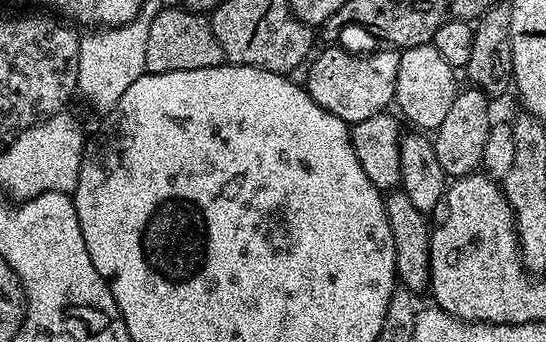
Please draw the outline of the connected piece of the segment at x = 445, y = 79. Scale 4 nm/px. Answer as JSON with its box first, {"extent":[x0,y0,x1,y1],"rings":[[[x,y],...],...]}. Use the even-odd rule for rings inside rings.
{"extent":[393,43,457,133],"rings":[[[431,43],[400,50],[393,100],[394,106],[399,106],[398,114],[404,120],[407,118],[412,128],[422,129],[427,133],[434,132],[435,128],[441,125],[441,121],[445,121],[449,109],[453,109],[453,101],[457,94],[455,75],[456,68],[451,67],[449,61],[445,61],[445,57],[441,57],[441,53],[437,53],[437,49]]]}

